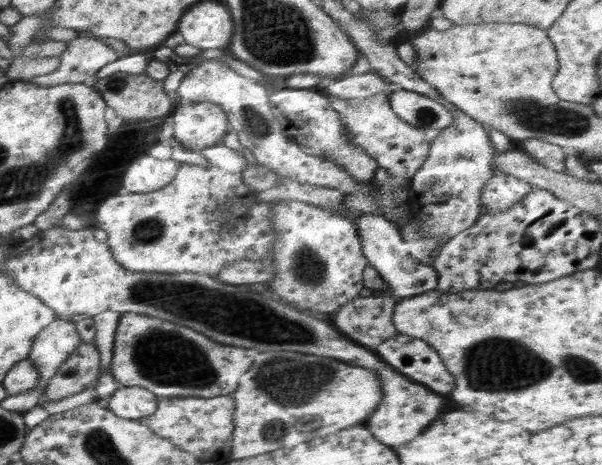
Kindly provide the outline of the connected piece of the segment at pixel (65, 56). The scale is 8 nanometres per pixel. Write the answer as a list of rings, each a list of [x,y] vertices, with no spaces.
[[[79,37],[75,40],[67,41],[67,50],[60,55],[61,62],[55,72],[36,76],[29,84],[35,86],[57,86],[65,83],[86,83],[91,77],[99,72],[101,68],[119,59],[119,54],[105,42],[95,40],[95,38]]]

